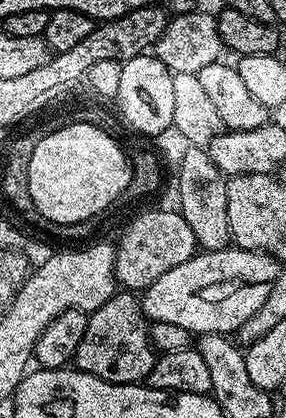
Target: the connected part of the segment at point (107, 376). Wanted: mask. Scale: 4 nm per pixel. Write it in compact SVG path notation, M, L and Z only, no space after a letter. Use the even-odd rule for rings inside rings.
M117 293L106 305L88 315L86 333L74 356L75 370L85 371L102 381L111 383L138 383L147 380L156 364L157 350L148 336L150 323L140 309L140 300L132 293Z

